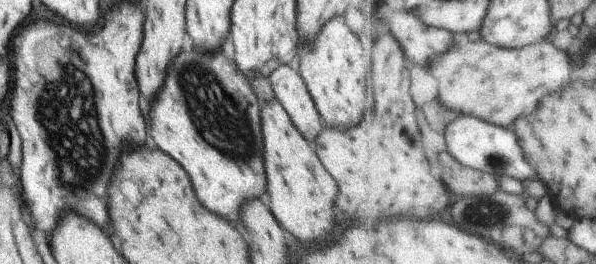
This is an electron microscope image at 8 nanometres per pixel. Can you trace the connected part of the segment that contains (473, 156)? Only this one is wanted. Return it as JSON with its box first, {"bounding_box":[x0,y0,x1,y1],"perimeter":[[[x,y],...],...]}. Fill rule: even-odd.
{"bounding_box":[444,114,538,182],"perimeter":[[[461,114],[445,127],[444,137],[446,149],[462,165],[495,176],[510,175],[510,177],[523,182],[538,179],[536,169],[528,163],[528,159],[522,151],[519,137],[512,129],[482,121],[482,119],[471,115]]]}

